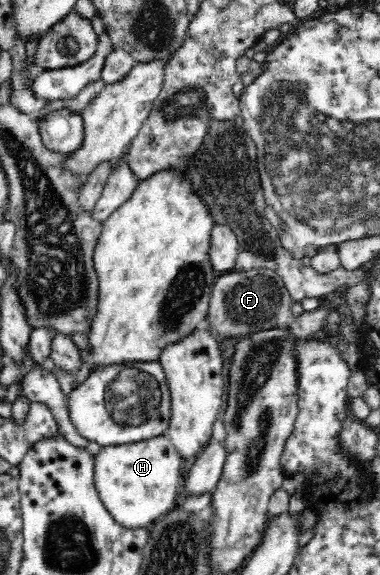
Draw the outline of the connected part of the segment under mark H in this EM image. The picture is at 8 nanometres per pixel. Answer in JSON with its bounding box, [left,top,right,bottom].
[94,434,182,530]

